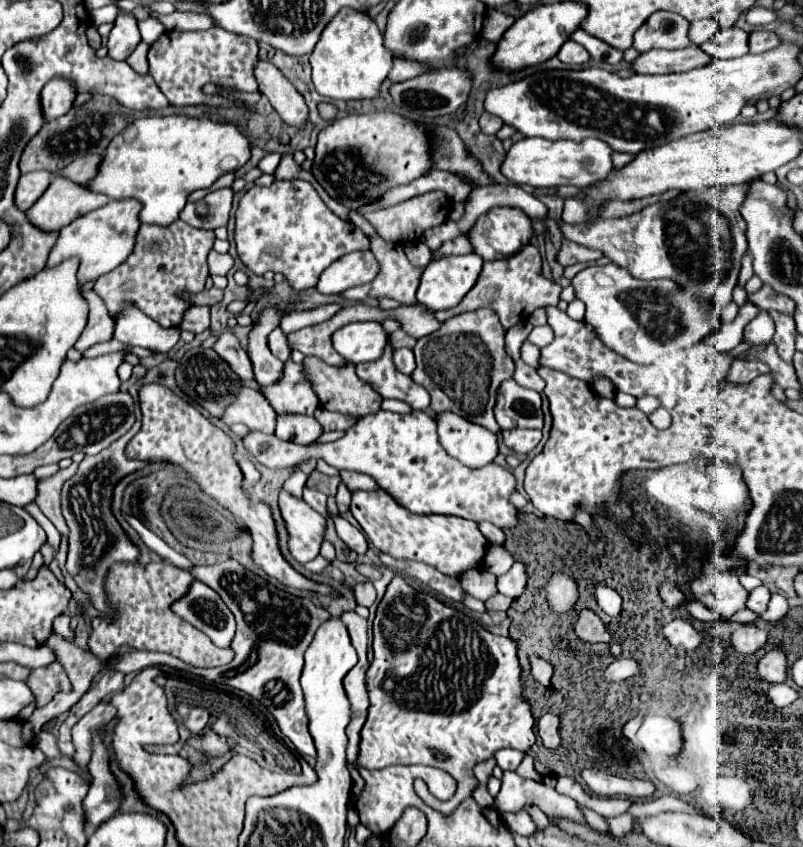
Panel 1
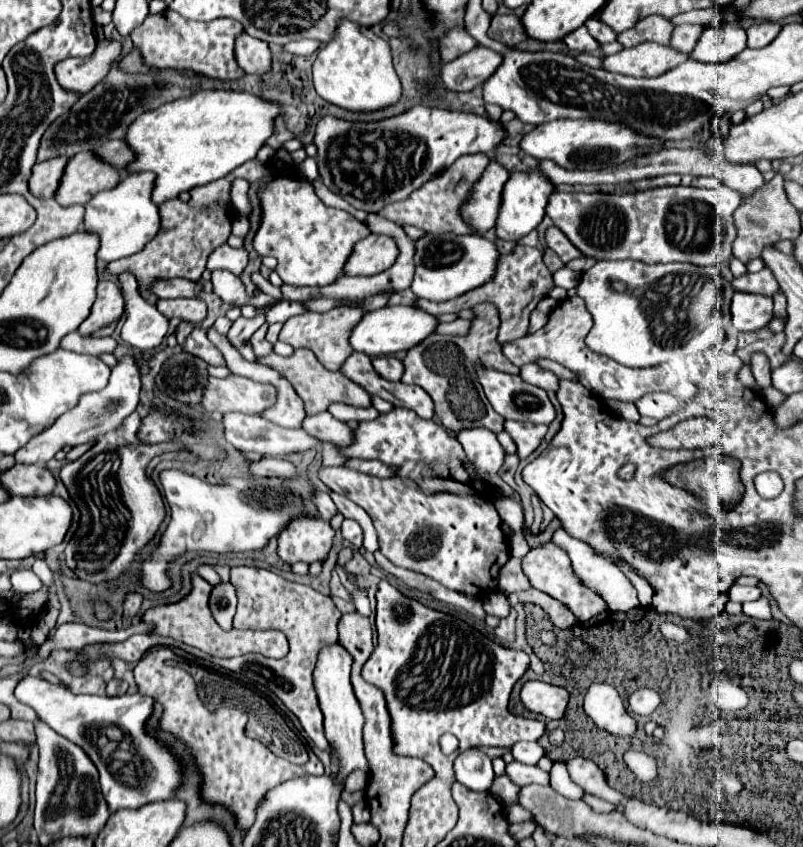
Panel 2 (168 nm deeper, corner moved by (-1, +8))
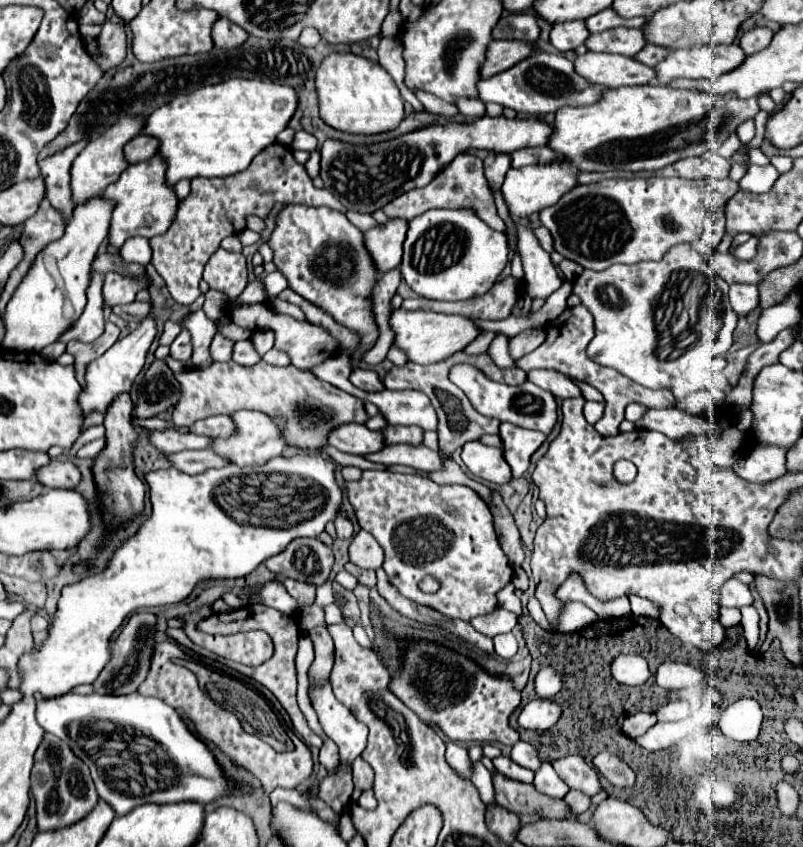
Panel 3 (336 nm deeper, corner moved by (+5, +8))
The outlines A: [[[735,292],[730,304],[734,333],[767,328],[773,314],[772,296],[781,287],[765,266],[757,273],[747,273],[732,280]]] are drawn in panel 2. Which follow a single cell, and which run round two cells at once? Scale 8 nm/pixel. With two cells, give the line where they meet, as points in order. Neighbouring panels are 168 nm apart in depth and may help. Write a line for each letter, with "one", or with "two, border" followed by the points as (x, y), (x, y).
A: two, border (735, 291), (764, 294), (771, 297)

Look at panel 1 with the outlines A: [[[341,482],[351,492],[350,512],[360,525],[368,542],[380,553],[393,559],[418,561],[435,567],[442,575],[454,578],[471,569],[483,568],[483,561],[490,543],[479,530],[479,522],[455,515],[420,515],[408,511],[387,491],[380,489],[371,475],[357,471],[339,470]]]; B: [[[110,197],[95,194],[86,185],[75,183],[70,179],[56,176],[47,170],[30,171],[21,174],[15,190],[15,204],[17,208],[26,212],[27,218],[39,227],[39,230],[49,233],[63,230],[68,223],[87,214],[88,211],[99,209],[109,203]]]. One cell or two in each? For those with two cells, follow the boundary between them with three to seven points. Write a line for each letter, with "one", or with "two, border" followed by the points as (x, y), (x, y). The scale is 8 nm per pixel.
A: two, border (379, 488), (374, 490), (358, 489), (351, 492)
B: two, border (54, 175), (36, 201), (25, 211)

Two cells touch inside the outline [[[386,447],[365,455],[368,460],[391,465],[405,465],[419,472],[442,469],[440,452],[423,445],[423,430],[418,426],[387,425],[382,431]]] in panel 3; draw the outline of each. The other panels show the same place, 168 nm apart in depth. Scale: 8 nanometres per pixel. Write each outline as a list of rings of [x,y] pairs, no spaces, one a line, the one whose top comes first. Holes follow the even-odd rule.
[[[387,425],[382,431],[386,445],[423,444],[423,430],[418,426]]]
[[[423,444],[388,445],[377,453],[365,455],[365,458],[386,466],[405,465],[419,470],[420,473],[440,470],[443,466],[440,452]]]

